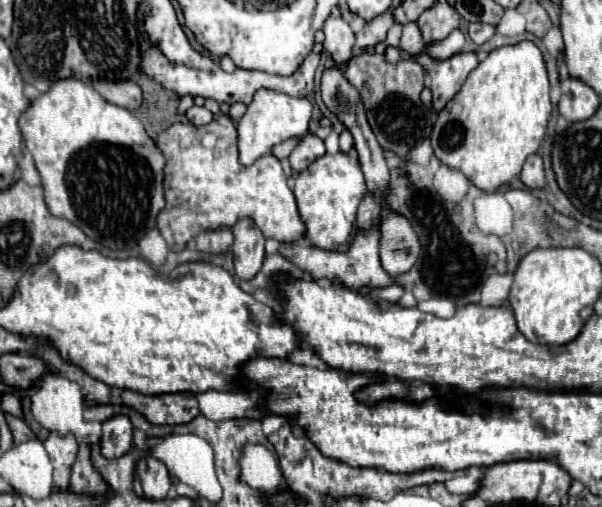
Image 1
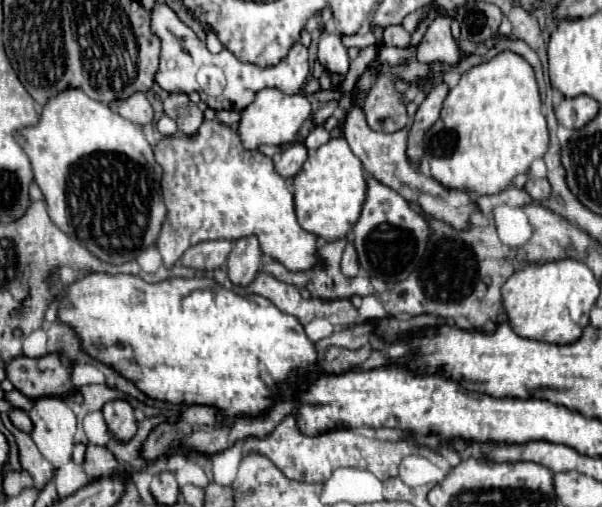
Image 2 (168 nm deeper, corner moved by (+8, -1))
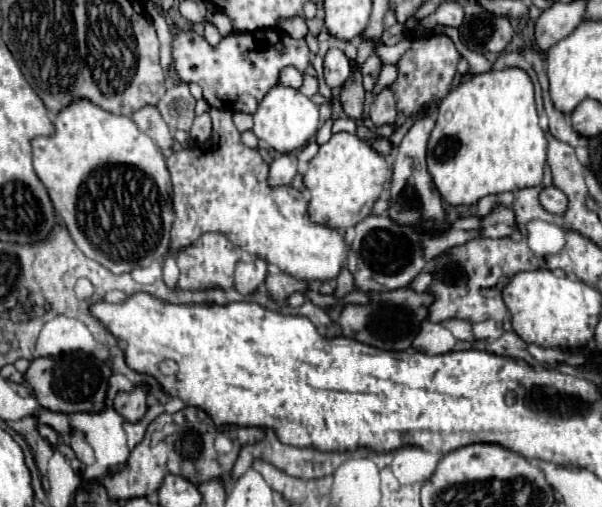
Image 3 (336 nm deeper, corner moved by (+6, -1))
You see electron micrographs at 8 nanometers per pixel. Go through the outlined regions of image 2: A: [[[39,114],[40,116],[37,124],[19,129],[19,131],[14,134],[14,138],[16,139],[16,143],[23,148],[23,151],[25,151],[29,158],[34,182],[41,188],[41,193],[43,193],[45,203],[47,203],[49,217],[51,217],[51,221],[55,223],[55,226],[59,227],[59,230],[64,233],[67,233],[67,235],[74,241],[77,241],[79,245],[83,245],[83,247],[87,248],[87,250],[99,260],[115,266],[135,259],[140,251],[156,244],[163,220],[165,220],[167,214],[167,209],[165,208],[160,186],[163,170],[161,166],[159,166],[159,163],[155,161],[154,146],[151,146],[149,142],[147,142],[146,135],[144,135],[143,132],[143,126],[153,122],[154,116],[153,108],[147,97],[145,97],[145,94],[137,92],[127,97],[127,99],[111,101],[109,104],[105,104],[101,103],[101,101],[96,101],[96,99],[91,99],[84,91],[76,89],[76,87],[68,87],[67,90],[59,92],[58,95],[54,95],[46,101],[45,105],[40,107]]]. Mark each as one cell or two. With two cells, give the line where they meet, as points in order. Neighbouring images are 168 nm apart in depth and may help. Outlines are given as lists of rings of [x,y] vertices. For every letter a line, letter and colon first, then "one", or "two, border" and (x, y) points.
A: two, border (108, 104), (112, 110), (142, 126)

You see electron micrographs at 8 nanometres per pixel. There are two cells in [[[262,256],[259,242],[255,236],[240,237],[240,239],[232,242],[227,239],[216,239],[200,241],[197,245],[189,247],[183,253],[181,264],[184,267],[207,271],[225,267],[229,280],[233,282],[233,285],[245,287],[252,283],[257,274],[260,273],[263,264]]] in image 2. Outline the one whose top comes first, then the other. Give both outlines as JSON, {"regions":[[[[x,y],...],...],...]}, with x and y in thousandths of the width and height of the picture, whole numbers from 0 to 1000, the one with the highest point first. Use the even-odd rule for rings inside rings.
{"regions":[[[[424,465],[399,467],[385,477],[387,489],[374,525],[375,538],[387,562],[407,566],[432,538],[437,501]]],[[[377,471],[332,475],[304,499],[301,521],[306,527],[344,535],[372,529],[384,489],[387,477]]]]}

